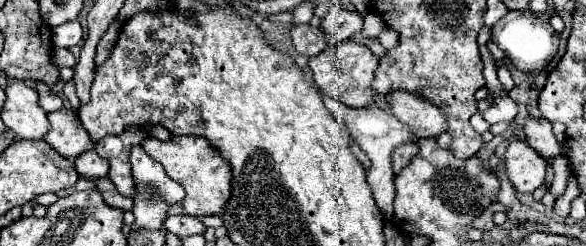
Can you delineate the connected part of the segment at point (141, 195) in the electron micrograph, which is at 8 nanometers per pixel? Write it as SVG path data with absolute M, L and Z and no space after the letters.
M140 146L130 148L130 162L132 162L134 180L136 180L136 196L134 196L134 208L132 208L136 216L134 228L160 228L164 224L164 216L170 204L184 200L184 190L180 188L180 184L170 180L164 168L150 154L146 154Z

